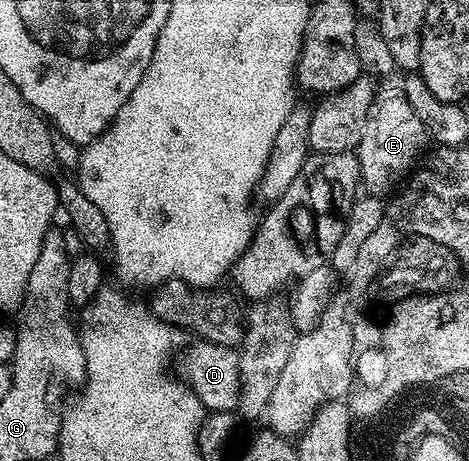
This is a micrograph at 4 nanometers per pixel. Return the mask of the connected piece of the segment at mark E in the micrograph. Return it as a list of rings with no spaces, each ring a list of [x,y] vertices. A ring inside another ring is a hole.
[[[395,87],[387,88],[382,93],[380,91],[367,116],[367,122],[364,123],[355,152],[360,162],[364,189],[370,195],[382,197],[383,193],[389,191],[405,174],[407,176],[414,169],[415,160],[428,138],[421,119],[411,108],[402,89]]]

